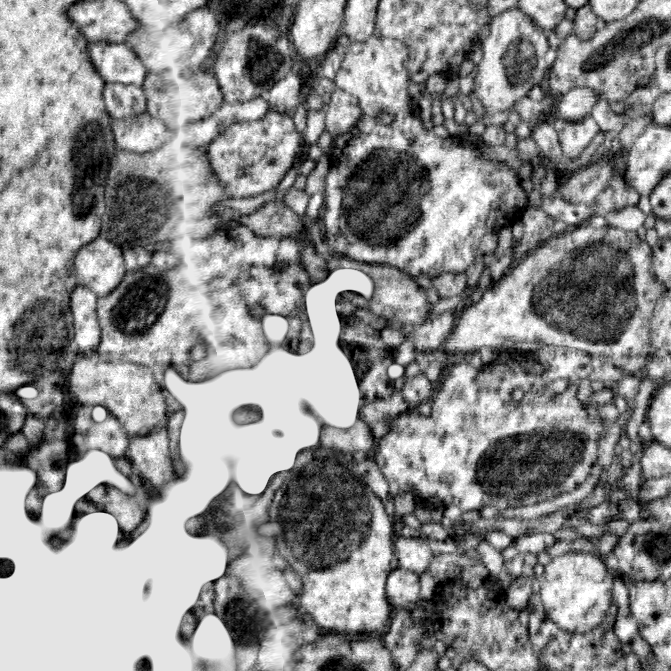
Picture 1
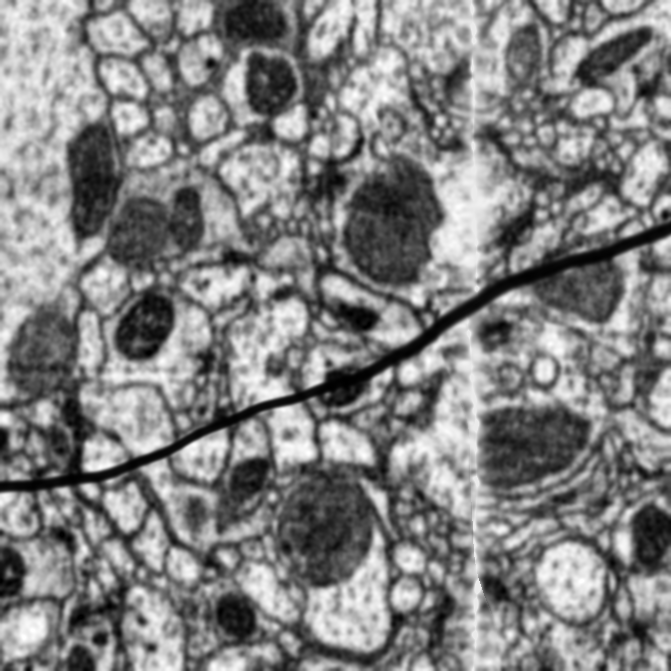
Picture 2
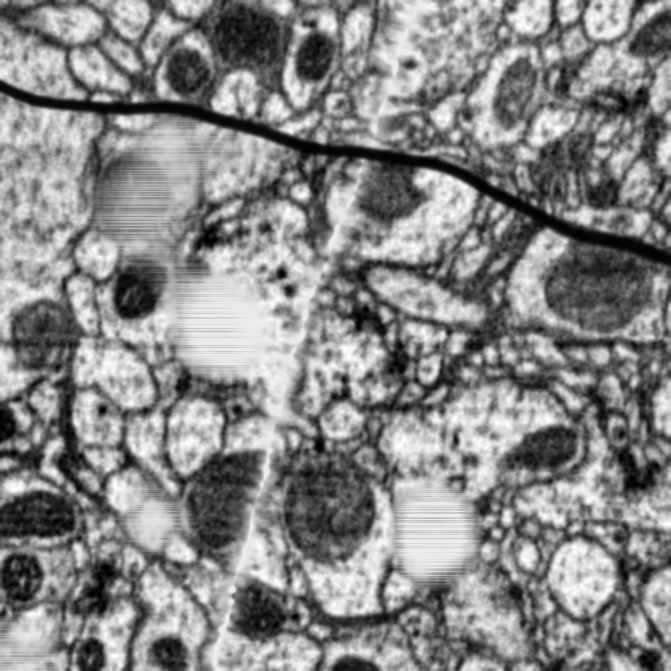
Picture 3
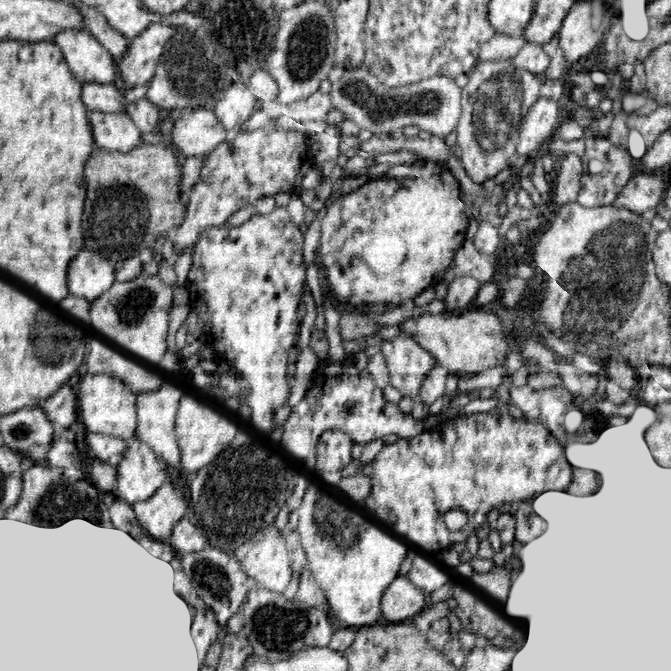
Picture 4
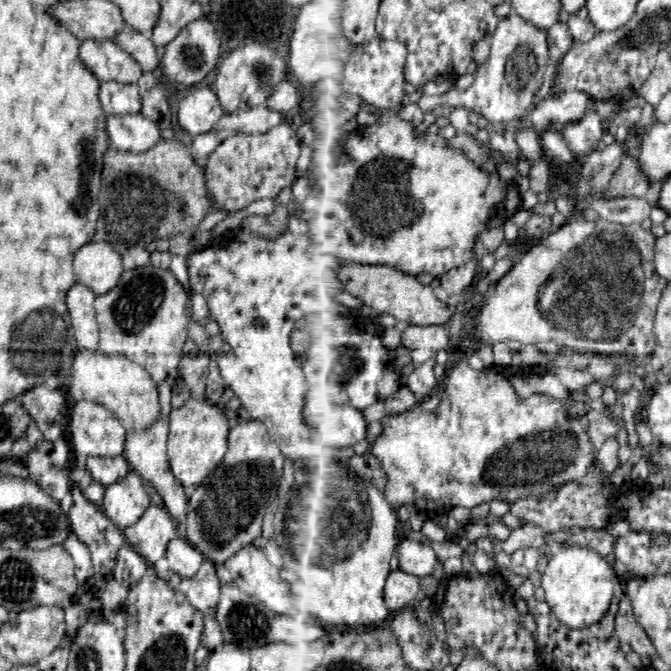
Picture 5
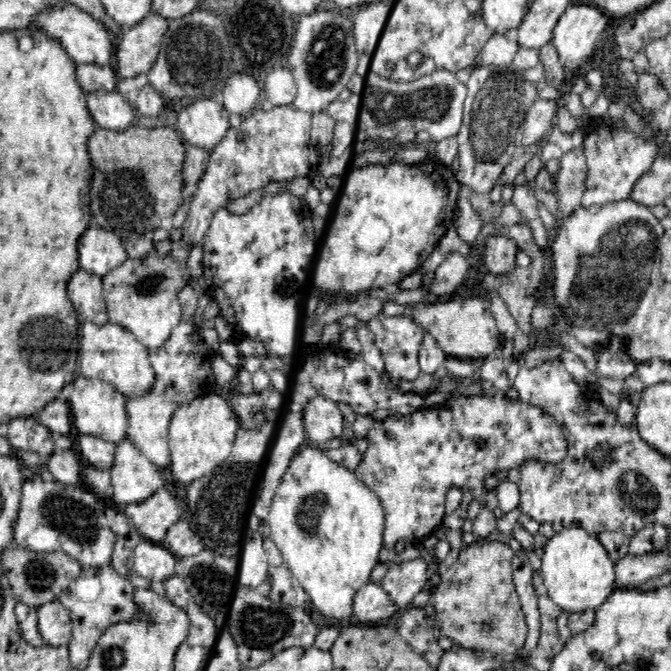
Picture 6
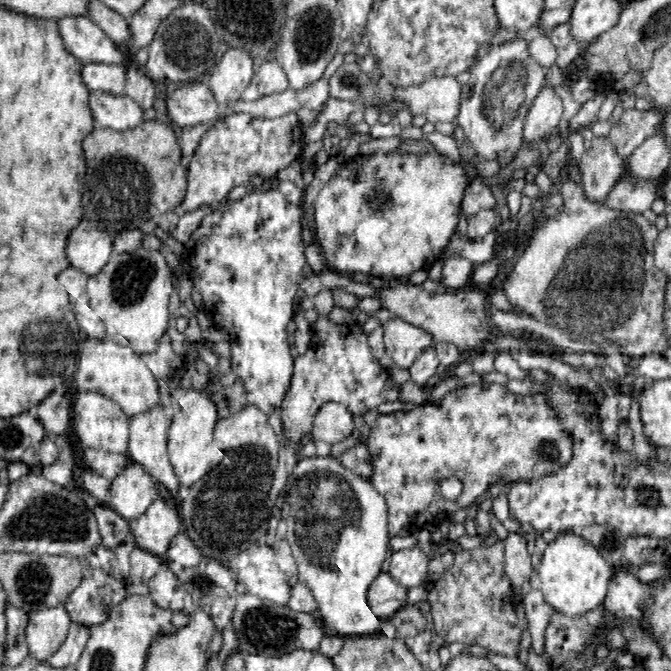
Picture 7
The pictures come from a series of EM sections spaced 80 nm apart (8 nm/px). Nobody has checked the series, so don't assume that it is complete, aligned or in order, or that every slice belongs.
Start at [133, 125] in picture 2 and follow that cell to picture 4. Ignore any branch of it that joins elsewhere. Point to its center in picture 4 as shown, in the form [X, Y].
[97, 98]

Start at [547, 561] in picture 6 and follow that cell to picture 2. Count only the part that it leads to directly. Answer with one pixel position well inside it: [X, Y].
[571, 576]

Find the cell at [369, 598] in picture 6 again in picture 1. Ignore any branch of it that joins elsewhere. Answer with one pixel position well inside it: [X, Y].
[403, 586]

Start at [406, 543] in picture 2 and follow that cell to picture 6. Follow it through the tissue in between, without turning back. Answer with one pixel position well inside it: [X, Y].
[404, 579]

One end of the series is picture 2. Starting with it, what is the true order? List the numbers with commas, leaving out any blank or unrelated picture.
2, 1, 5, 3, 7, 4, 6

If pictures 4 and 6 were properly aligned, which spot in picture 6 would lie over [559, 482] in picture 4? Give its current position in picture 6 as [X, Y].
[557, 459]

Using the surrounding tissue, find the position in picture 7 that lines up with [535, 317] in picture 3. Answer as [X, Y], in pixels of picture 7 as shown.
[524, 326]

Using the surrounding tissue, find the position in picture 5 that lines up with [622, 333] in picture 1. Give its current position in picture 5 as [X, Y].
[623, 331]

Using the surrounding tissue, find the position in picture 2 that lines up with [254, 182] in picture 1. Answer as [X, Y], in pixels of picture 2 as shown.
[259, 206]

